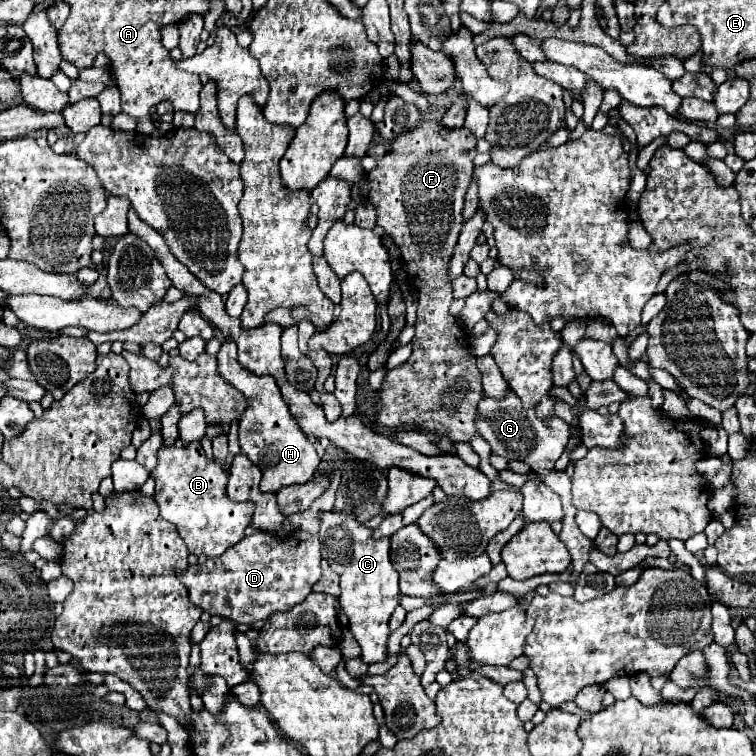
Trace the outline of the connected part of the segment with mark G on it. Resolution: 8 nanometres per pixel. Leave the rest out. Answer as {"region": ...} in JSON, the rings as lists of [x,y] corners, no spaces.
{"region":[[[510,392],[504,400],[484,398],[478,404],[478,420],[476,428],[480,436],[492,446],[492,452],[498,456],[508,456],[512,460],[520,460],[532,466],[534,472],[550,472],[554,470],[556,460],[564,452],[568,438],[570,438],[570,426],[556,418],[550,418],[550,422],[544,422],[536,418],[534,410],[524,410],[520,398]]]}

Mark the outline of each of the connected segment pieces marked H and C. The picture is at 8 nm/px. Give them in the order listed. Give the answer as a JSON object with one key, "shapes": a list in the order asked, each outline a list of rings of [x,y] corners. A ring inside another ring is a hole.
{"shapes":[[[[226,338],[220,352],[218,352],[218,370],[220,376],[226,378],[232,386],[236,386],[250,402],[246,412],[238,422],[238,442],[242,452],[262,470],[262,492],[278,492],[284,486],[292,484],[306,484],[318,472],[320,456],[316,454],[314,444],[308,442],[306,434],[298,430],[298,422],[290,414],[282,394],[276,386],[276,380],[270,376],[256,376],[242,368],[236,360],[236,344],[232,338]]],[[[324,512],[320,524],[322,538],[322,558],[328,560],[330,568],[340,574],[340,606],[350,620],[350,632],[360,644],[360,658],[366,664],[382,662],[388,656],[388,636],[390,636],[390,616],[400,604],[398,572],[390,562],[390,540],[374,540],[372,530],[364,528],[352,514]]]]}

